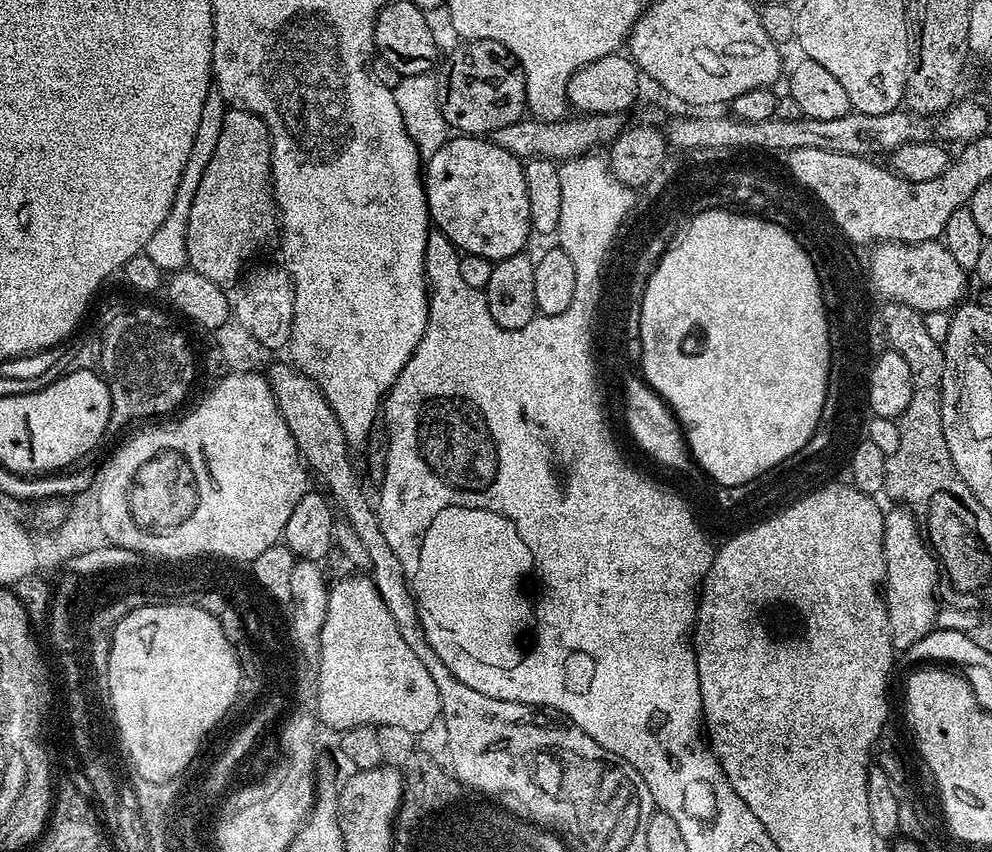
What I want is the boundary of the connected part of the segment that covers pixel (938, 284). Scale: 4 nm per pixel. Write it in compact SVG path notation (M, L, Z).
M927 240L924 243L908 244L904 248L888 246L874 256L874 278L878 289L890 297L914 304L919 313L945 312L955 309L962 301L966 290L967 271L955 262L941 241Z

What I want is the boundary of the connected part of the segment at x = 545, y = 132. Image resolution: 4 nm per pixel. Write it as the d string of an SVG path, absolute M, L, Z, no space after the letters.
M615 113L576 114L563 120L522 118L510 126L502 126L490 134L492 143L521 158L543 158L563 162L597 151L599 144L611 145L622 131L621 117Z

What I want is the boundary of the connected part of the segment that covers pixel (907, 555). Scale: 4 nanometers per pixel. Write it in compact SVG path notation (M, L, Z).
M896 506L893 509L892 511L888 510L884 515L883 560L885 583L882 595L888 610L892 647L895 651L906 652L915 642L920 641L922 637L935 629L936 614L940 609L939 603L936 604L936 590L940 588L940 575L935 557L926 543L915 516L902 506Z

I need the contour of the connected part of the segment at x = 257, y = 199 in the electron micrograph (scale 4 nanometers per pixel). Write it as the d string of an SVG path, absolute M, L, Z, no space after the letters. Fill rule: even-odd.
M229 107L222 118L222 134L218 134L218 147L210 158L210 166L206 166L206 174L202 174L202 182L198 182L198 191L194 193L194 202L190 205L190 222L186 222L186 254L188 268L202 274L202 278L210 278L210 282L221 286L232 286L240 280L242 273L268 248L268 243L278 236L278 213L276 211L276 195L272 193L272 139L268 133L266 122L260 116L247 112L245 108Z

